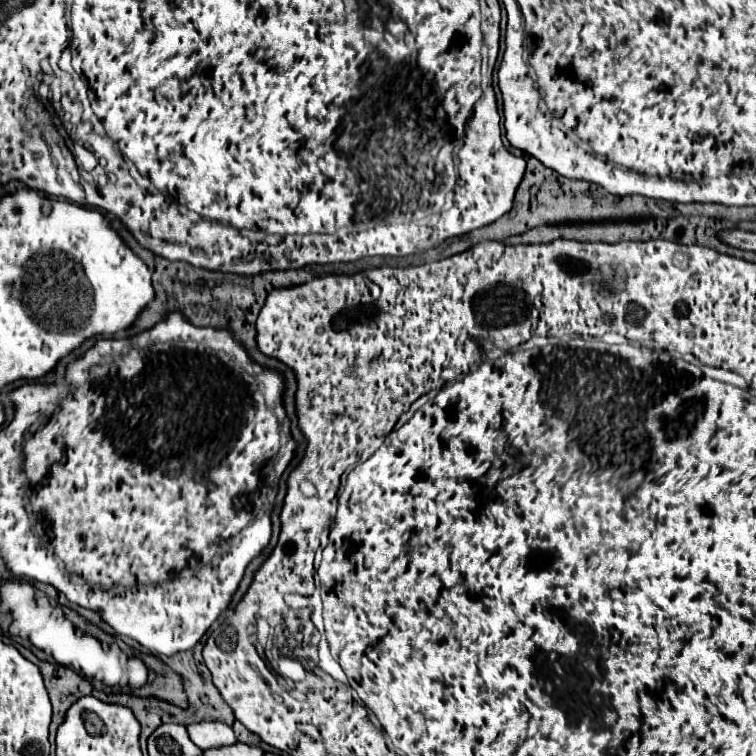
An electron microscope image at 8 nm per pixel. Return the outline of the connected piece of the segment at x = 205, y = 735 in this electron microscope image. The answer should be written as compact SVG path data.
M222 722L190 724L188 734L190 734L190 740L202 750L206 750L210 746L224 746L224 744L234 744L236 742L236 736L230 730L230 726L226 726Z

